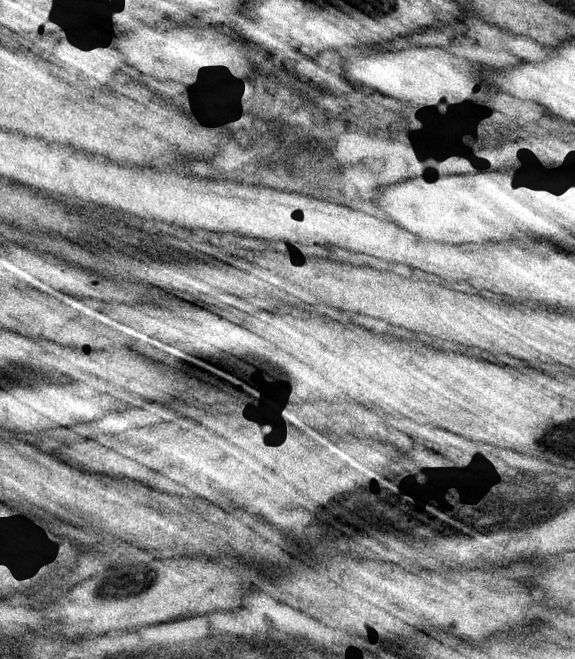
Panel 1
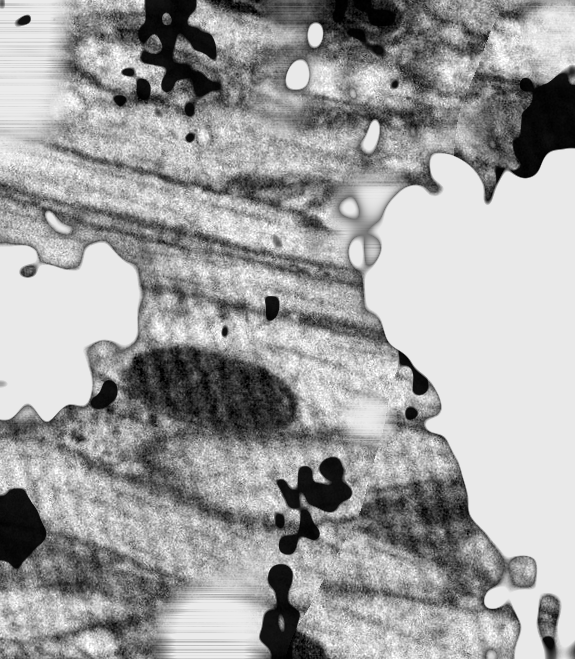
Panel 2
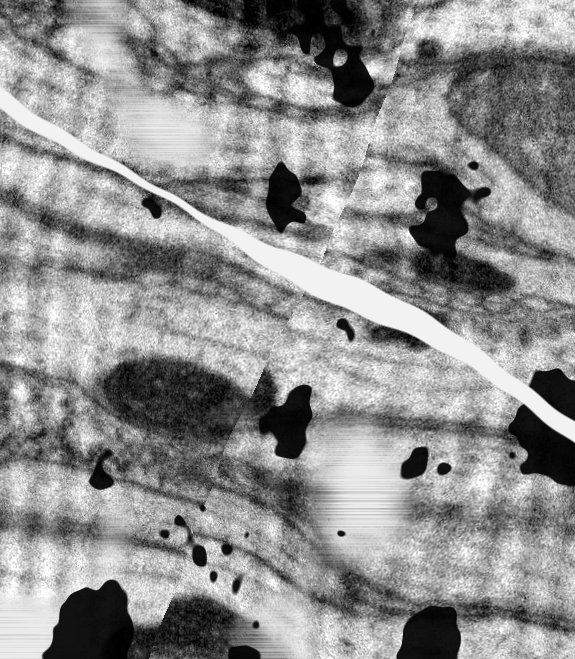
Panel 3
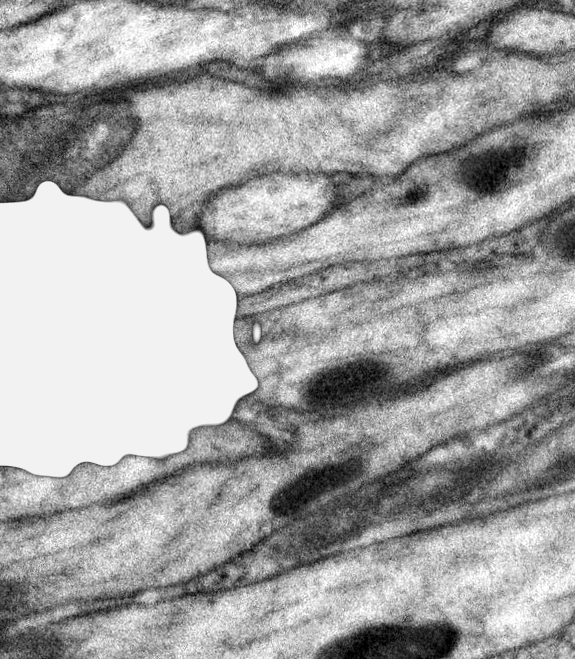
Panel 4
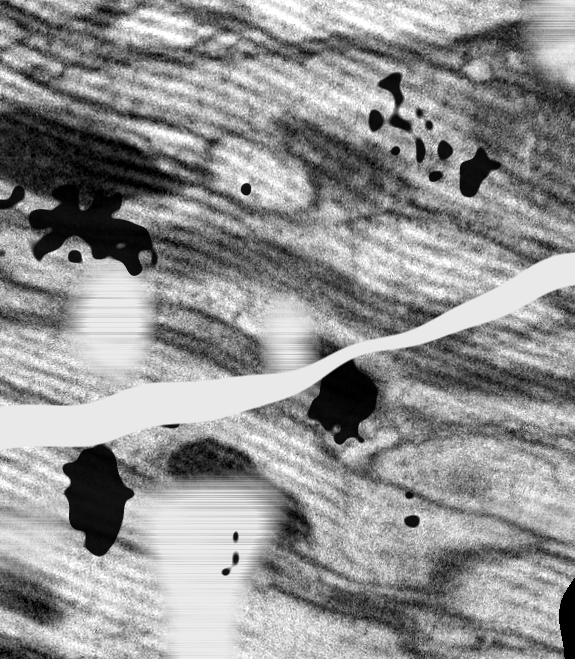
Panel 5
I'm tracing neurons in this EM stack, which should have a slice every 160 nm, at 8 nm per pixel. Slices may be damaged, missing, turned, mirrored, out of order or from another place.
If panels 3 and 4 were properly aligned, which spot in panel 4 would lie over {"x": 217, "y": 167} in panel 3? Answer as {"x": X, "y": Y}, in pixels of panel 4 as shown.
{"x": 347, "y": 165}

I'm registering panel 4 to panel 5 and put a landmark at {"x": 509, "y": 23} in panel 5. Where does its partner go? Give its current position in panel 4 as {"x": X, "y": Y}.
{"x": 50, "y": 61}

